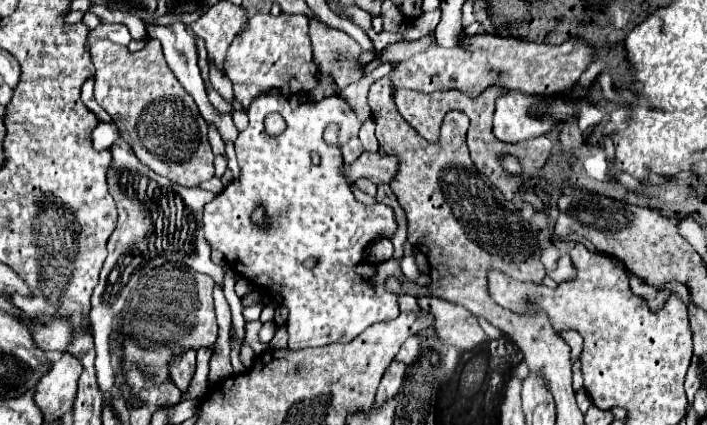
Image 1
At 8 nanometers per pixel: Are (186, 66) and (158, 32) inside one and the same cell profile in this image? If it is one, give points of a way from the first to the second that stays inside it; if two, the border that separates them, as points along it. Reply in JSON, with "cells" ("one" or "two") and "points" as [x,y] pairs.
{"cells":"one","points":[[169,49]]}

